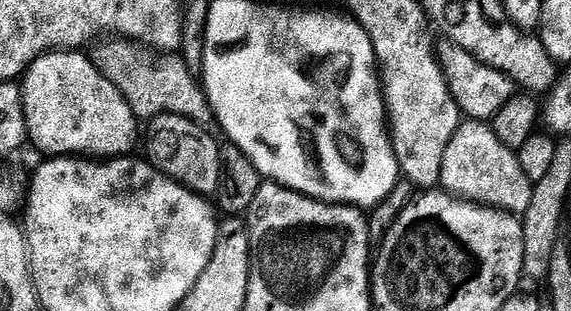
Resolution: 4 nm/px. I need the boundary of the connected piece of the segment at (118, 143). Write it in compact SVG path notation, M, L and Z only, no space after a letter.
M59 50L51 51L45 55L41 55L39 59L34 60L30 64L24 78L20 83L20 90L22 93L22 114L26 116L26 133L29 142L34 142L34 147L38 151L43 151L43 156L46 157L122 157L127 154L126 151L134 143L134 138L138 135L139 120L129 105L126 99L118 91L117 86L98 71L95 66L95 60L89 55L84 55L81 50Z

